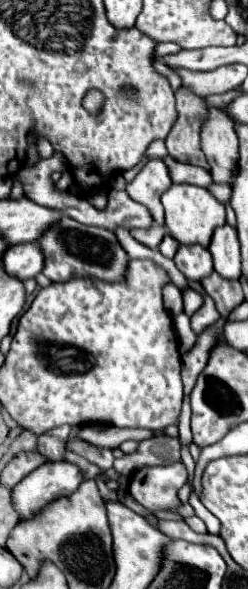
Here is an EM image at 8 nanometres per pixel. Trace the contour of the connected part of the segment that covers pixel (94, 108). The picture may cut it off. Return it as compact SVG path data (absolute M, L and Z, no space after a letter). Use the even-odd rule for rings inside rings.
M91 89L87 92L85 98L83 99L84 108L92 114L96 114L100 111L100 107L104 101L102 93L98 90Z

